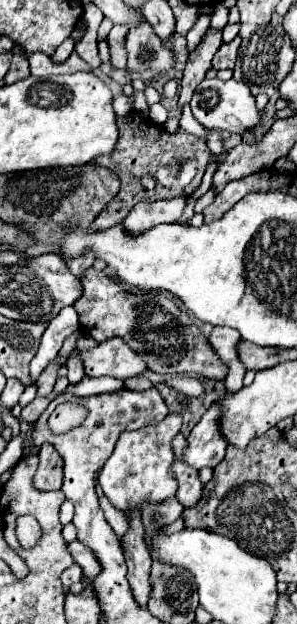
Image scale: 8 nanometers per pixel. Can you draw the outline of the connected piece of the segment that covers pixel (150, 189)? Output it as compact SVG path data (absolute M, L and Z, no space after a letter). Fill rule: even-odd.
M132 110L126 116L116 118L118 124L118 142L114 150L106 156L98 156L98 166L106 166L118 174L122 188L112 198L112 202L98 214L90 230L108 230L122 222L128 210L142 200L170 200L178 196L190 196L202 182L206 166L216 160L208 150L206 142L178 128L176 134L166 132L162 126L156 126L150 116Z

